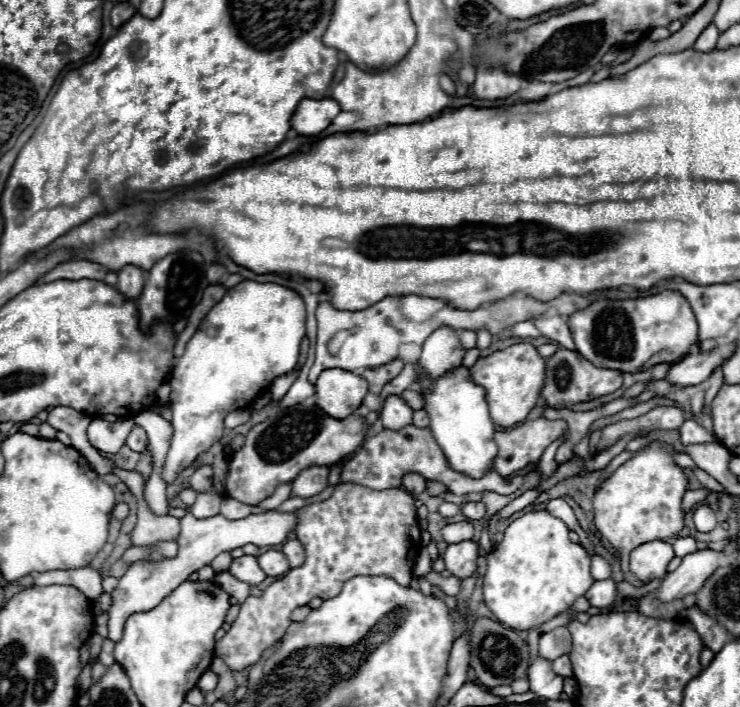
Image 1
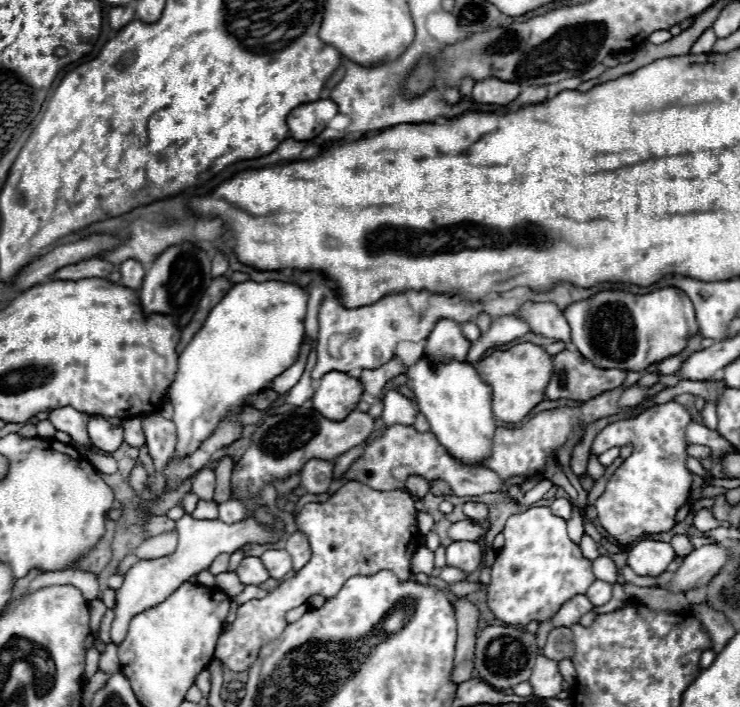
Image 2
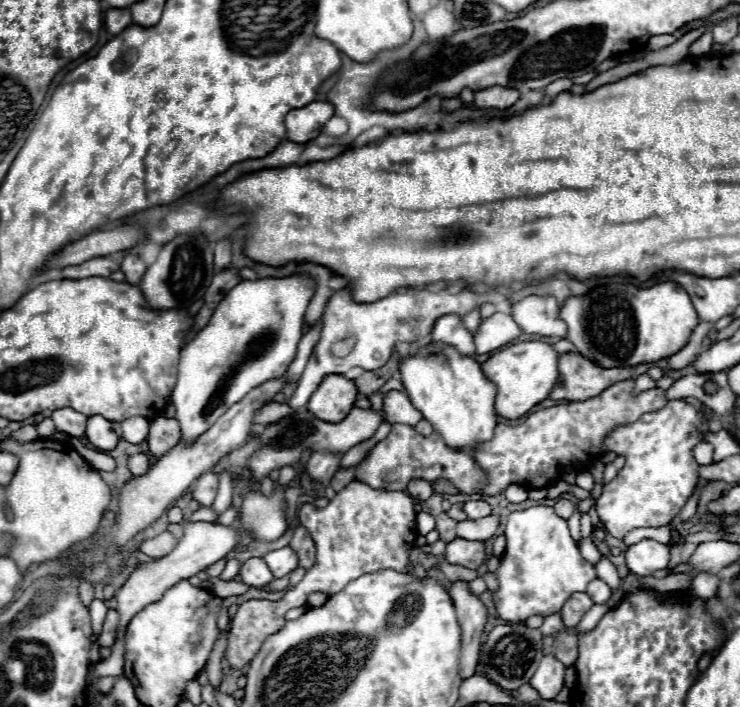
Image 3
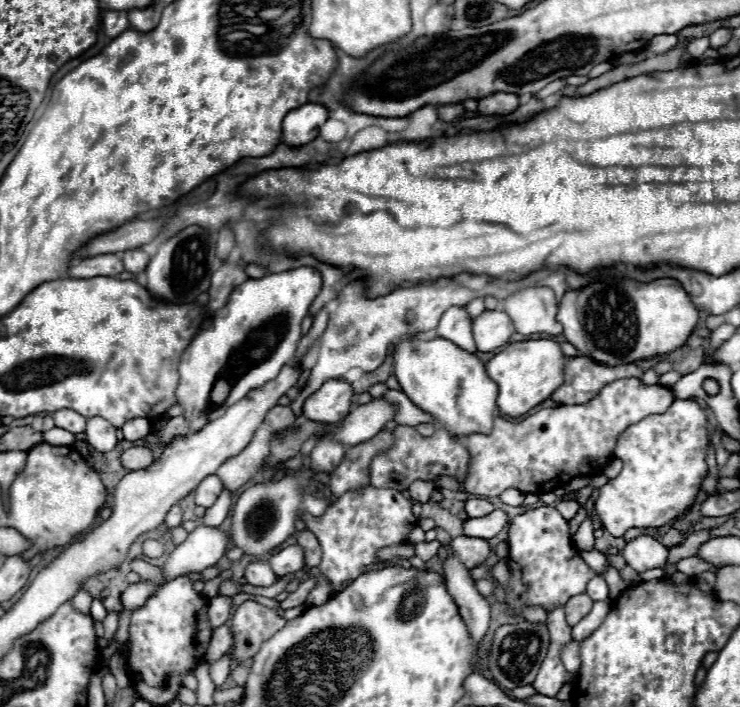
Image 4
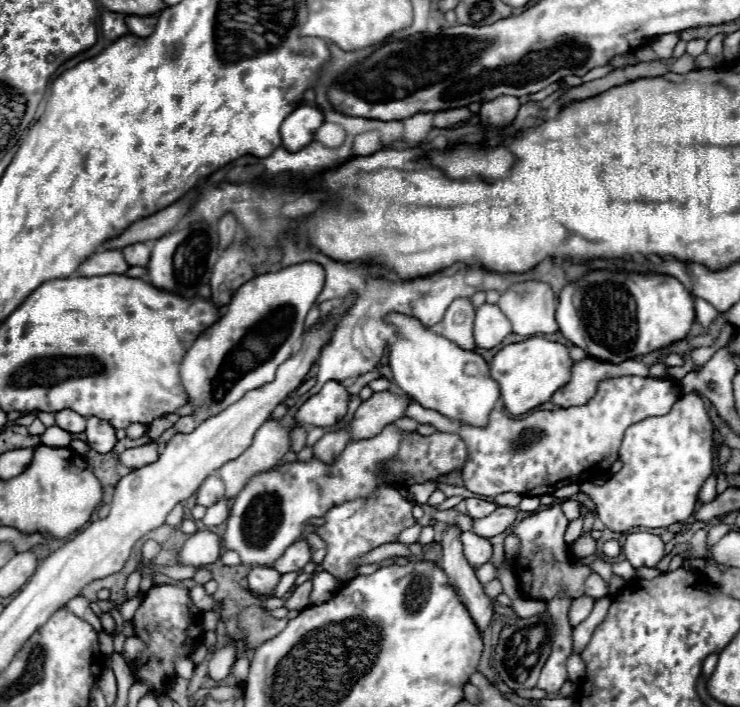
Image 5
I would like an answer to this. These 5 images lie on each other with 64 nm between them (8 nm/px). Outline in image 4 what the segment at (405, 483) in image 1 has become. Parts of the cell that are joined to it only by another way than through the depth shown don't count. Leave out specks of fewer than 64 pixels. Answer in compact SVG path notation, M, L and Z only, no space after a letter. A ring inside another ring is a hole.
M416 480L416 482L412 482L412 484L410 484L408 494L410 494L410 498L412 498L414 502L424 504L424 502L428 502L428 500L430 500L430 494L432 494L434 490L436 490L434 482L422 482L422 480Z

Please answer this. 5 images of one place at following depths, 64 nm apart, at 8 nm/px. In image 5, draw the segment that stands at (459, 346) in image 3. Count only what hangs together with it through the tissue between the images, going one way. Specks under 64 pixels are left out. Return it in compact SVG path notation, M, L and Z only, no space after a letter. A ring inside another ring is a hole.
M456 298L442 318L444 328L446 328L446 338L456 342L464 350L476 348L474 336L472 336L474 316L476 316L476 310L472 306L472 300L470 298Z

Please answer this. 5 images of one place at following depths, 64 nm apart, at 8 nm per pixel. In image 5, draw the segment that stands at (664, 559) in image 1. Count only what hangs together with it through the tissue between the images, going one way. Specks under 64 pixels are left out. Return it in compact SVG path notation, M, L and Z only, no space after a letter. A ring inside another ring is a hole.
M640 530L630 532L626 536L622 552L634 568L642 568L642 566L654 568L666 556L662 538L650 532L640 532Z

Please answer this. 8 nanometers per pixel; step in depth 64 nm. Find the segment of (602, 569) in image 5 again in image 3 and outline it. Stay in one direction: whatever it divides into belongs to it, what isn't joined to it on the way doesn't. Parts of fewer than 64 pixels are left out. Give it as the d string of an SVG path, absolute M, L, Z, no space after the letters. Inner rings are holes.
M586 540L586 544L580 544L580 554L582 558L586 558L592 566L596 566L602 560L602 554L598 552L598 548L592 544L592 540Z

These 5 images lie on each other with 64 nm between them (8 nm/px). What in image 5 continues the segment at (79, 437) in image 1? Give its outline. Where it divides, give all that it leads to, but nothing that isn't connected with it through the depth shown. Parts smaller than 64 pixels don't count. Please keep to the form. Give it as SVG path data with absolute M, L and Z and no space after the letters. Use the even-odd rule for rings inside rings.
M66 408L66 410L56 412L56 426L60 426L60 428L66 430L66 432L80 434L80 432L84 432L84 428L86 428L86 418L80 416L78 412Z

